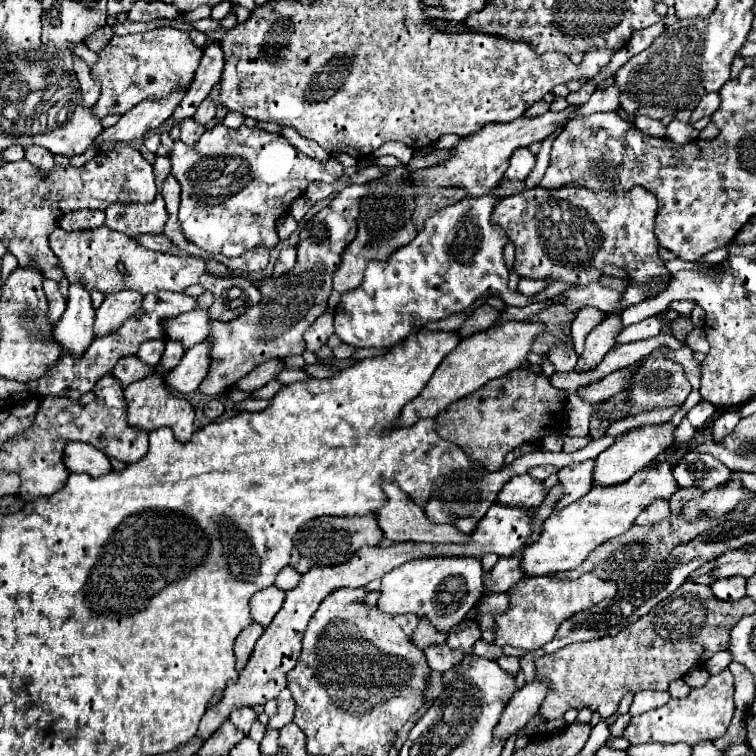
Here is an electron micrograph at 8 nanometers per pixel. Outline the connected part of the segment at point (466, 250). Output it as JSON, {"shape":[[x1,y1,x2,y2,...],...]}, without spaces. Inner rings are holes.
{"shape":[[494,192,482,198,464,198,460,204,452,204,444,210,440,210,436,216,428,218,424,224,424,230,418,232,418,236,406,246,394,252,386,264,372,262,368,264,364,272,362,284,342,294,342,300,334,312,334,332,336,336,350,346,356,348,382,348,382,346,394,346,402,342,410,330,424,326,434,320,448,318,450,314,458,314,466,310,472,302,476,302,482,296,498,296,508,306,526,306,532,302,532,298,522,296,520,292,514,292,508,288,508,272,498,270,498,264,504,264,502,252,508,242,504,232,496,230,490,220,490,212,498,198]]}

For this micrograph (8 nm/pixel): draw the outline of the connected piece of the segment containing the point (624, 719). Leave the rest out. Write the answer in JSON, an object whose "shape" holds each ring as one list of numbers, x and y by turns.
{"shape":[[622,714,622,716,610,726,610,736,612,736,612,738,622,738,622,734,624,734,624,730,626,730,628,724,630,724,630,714]]}

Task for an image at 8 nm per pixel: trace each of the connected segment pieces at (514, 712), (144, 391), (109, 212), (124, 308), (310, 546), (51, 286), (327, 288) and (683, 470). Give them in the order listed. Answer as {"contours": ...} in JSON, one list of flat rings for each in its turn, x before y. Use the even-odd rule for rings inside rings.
{"contours":[[[532,680,522,690,518,690,502,710,502,716,494,730,494,738,508,740,514,734,518,734,518,730,524,728,528,720,538,712,540,704,544,702,544,696,546,688,538,680]],[[154,372,152,376,138,380,134,384,130,384,124,390,124,398,128,404,128,424,134,428,142,428,142,430,156,430,156,428,170,428,174,432,174,438,178,442,186,442,188,438,192,438,194,434,194,408,184,400,184,398,172,398,168,386,164,384,164,376]],[[158,194,152,204,112,204,106,208,104,226,134,238,138,234,162,234,166,220,164,198]],[[132,290,106,296,102,306,96,310,94,336,102,338,116,332,116,328,120,328,124,320,128,320,140,310,140,304,142,304,142,296]],[[364,514,356,518,332,518,332,516,322,516,316,520,306,522,294,536,294,548,290,556,290,566,304,574,314,566,334,566,342,564,344,560,350,560,358,548,366,546,376,546,382,540,378,532,378,524,374,514]],[[44,280,44,292,46,292,46,298,48,298,48,322,50,324,56,324,60,320,60,316,64,314,64,308,66,308,66,300,64,296,60,294,58,290,58,284,54,280]],[[346,186,324,210,320,210,302,230,300,230,300,240,298,240,298,260,296,266,282,274,282,276,264,276,258,282,258,290,262,294,260,302,254,304,252,308,248,308,248,312,244,312,242,316,238,316,236,320,230,322,218,322,214,320,210,324,210,334,208,334,208,342,210,342,210,368,208,368,208,376,202,380,200,384,200,392,206,396,218,396,222,392,226,392,232,384,236,384,236,380,244,378,246,374,250,374,256,366,272,360,272,358,288,358,294,354,302,354,304,352,304,330,308,326,314,324,314,320,318,316,324,314,326,306,328,306,328,296,332,292,332,274,336,272,338,264,340,264,340,256,344,252,344,248,352,242,352,238,358,232,358,216,360,216,360,198,368,196,368,186]],[[694,450,684,454,684,458,674,466,672,474,682,488,696,486,704,492,716,486,724,486,732,478,732,470,728,470,720,460,716,460,710,454,700,454]]]}

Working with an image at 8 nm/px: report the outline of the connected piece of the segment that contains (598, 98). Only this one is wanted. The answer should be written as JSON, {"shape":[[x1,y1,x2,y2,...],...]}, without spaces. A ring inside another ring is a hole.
{"shape":[[614,84,602,92,594,92,586,104,576,106,578,116,592,114,592,112,618,112,618,110,620,110,618,88,614,88]]}

